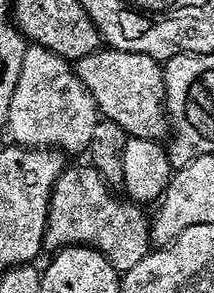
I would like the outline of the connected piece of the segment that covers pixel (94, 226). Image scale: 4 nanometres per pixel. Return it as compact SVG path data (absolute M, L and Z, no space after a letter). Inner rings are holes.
M67 166L50 194L43 248L57 253L63 247L90 247L101 253L119 273L144 261L152 249L148 242L151 216L145 215L142 212L145 210L133 201L121 203L110 191L113 191L111 184L102 180L94 167Z

